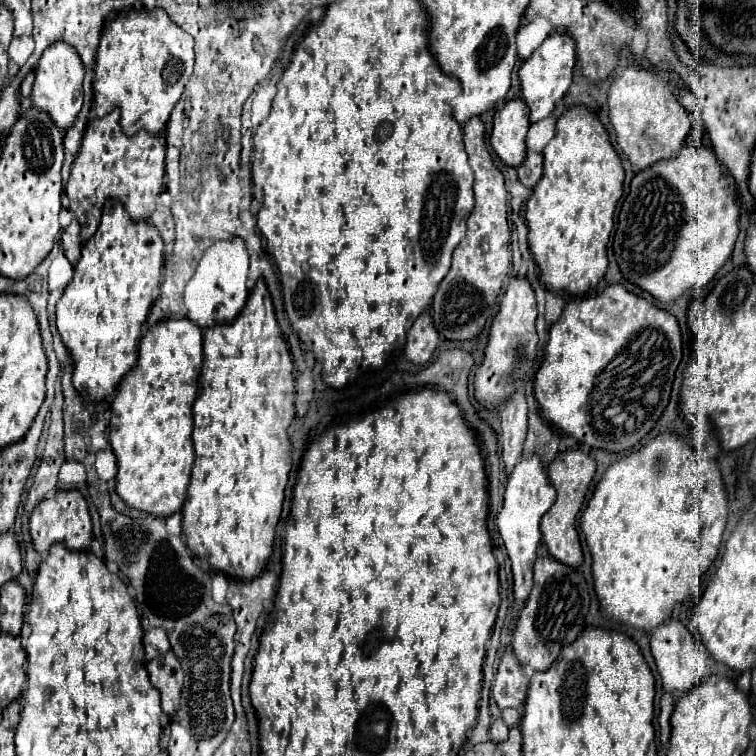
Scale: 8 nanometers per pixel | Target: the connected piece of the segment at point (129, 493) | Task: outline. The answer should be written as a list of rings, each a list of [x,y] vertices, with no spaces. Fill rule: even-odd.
[[[189,318],[163,320],[141,338],[137,364],[117,386],[109,418],[109,442],[117,458],[117,476],[115,476],[117,494],[129,508],[161,518],[167,518],[181,510],[193,468],[191,404],[199,392],[201,366],[203,366],[203,332]]]

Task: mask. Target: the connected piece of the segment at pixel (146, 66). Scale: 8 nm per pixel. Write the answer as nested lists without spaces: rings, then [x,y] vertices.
[[[133,10],[125,16],[117,16],[101,32],[95,54],[95,112],[97,116],[105,116],[113,108],[119,108],[125,134],[135,134],[141,128],[157,134],[181,98],[185,84],[193,74],[193,66],[193,38],[187,36],[165,10]]]

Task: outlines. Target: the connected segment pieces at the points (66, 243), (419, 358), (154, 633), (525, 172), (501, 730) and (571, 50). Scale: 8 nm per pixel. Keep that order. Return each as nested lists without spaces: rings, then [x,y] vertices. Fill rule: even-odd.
[[[73,220],[61,234],[61,248],[71,264],[77,264],[77,260],[81,258],[81,244],[83,242],[79,238],[79,222]]]
[[[423,312],[407,332],[405,356],[415,364],[425,364],[433,356],[437,342],[439,334],[433,326],[433,318],[429,312]]]
[[[155,628],[155,630],[145,632],[145,636],[143,636],[143,646],[145,646],[145,660],[147,660],[147,662],[151,662],[151,660],[157,658],[159,654],[167,654],[167,652],[171,650],[169,638],[167,638],[167,634],[165,634],[161,628]]]
[[[529,150],[525,162],[517,168],[517,172],[519,172],[519,182],[525,188],[533,188],[541,180],[541,174],[543,174],[543,154]]]
[[[497,718],[497,720],[491,724],[491,728],[489,728],[489,738],[495,740],[495,742],[507,740],[507,734],[509,734],[509,728],[503,724],[501,718]]]
[[[549,34],[543,44],[539,46],[539,50],[535,50],[535,54],[531,54],[531,58],[527,58],[527,62],[523,62],[521,70],[519,70],[519,82],[521,82],[521,92],[523,98],[531,110],[529,118],[531,122],[537,122],[541,118],[547,118],[557,102],[565,96],[565,92],[569,90],[571,82],[573,82],[573,68],[575,68],[575,40],[567,34]]]

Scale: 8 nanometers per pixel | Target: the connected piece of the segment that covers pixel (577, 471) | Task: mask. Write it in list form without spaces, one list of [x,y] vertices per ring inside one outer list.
[[[575,448],[575,450],[565,450],[561,454],[557,454],[557,458],[549,464],[549,478],[557,490],[557,500],[555,504],[547,510],[547,514],[541,520],[541,534],[543,534],[543,544],[547,546],[547,552],[553,558],[559,558],[559,562],[567,564],[567,566],[581,566],[583,564],[583,550],[581,550],[581,542],[579,542],[579,534],[575,528],[575,520],[577,514],[583,506],[587,488],[595,476],[595,460],[589,452]]]

